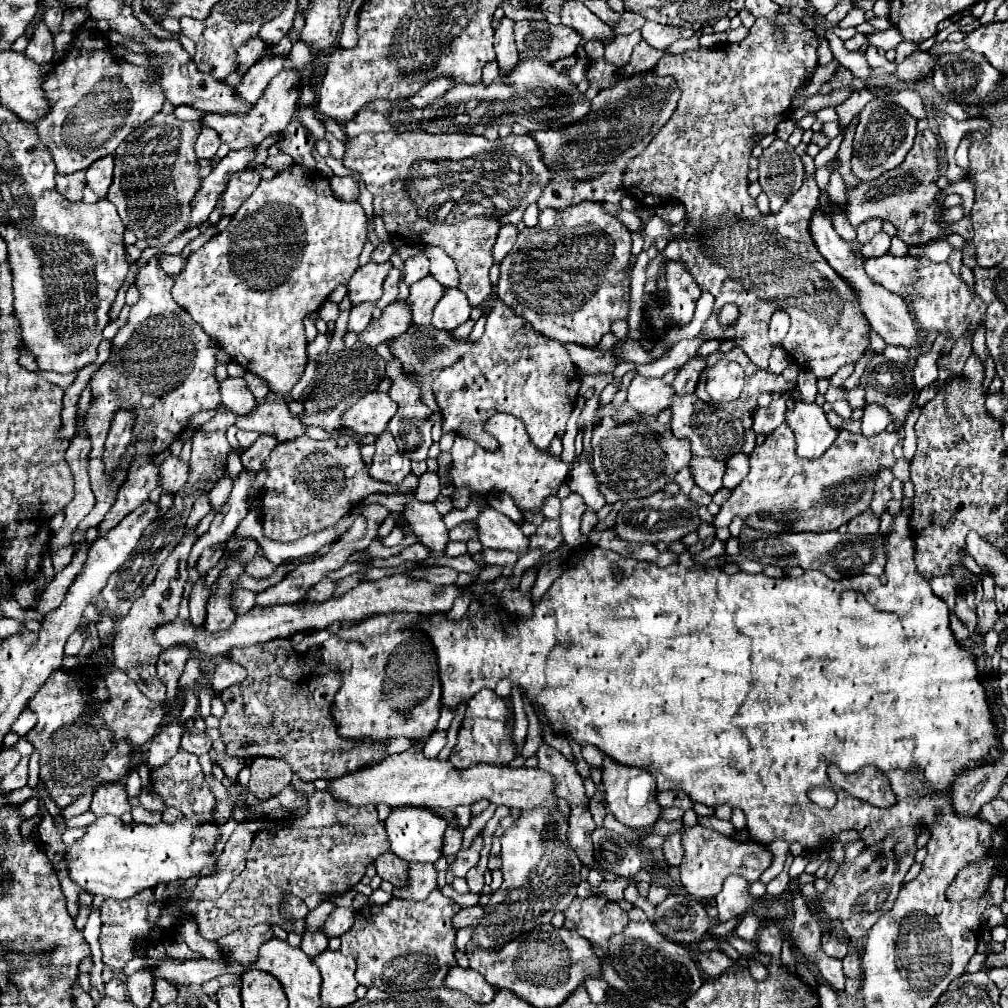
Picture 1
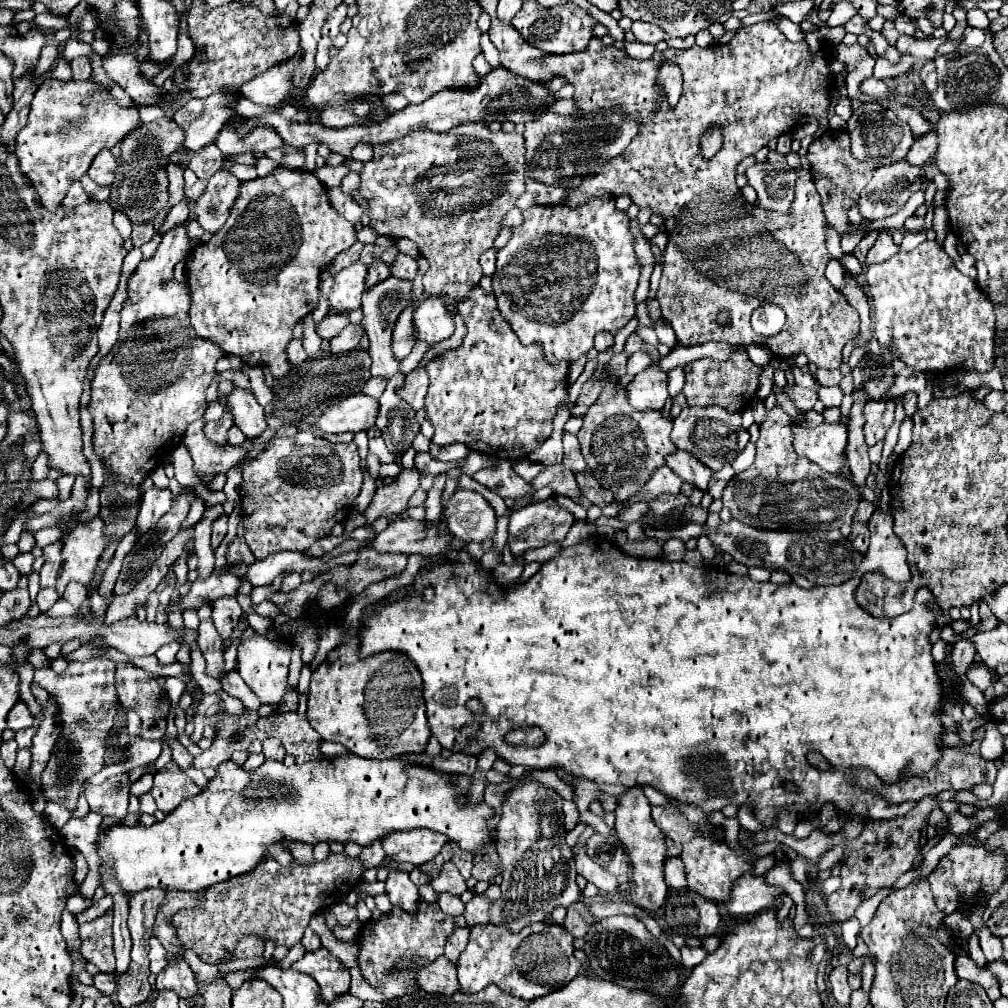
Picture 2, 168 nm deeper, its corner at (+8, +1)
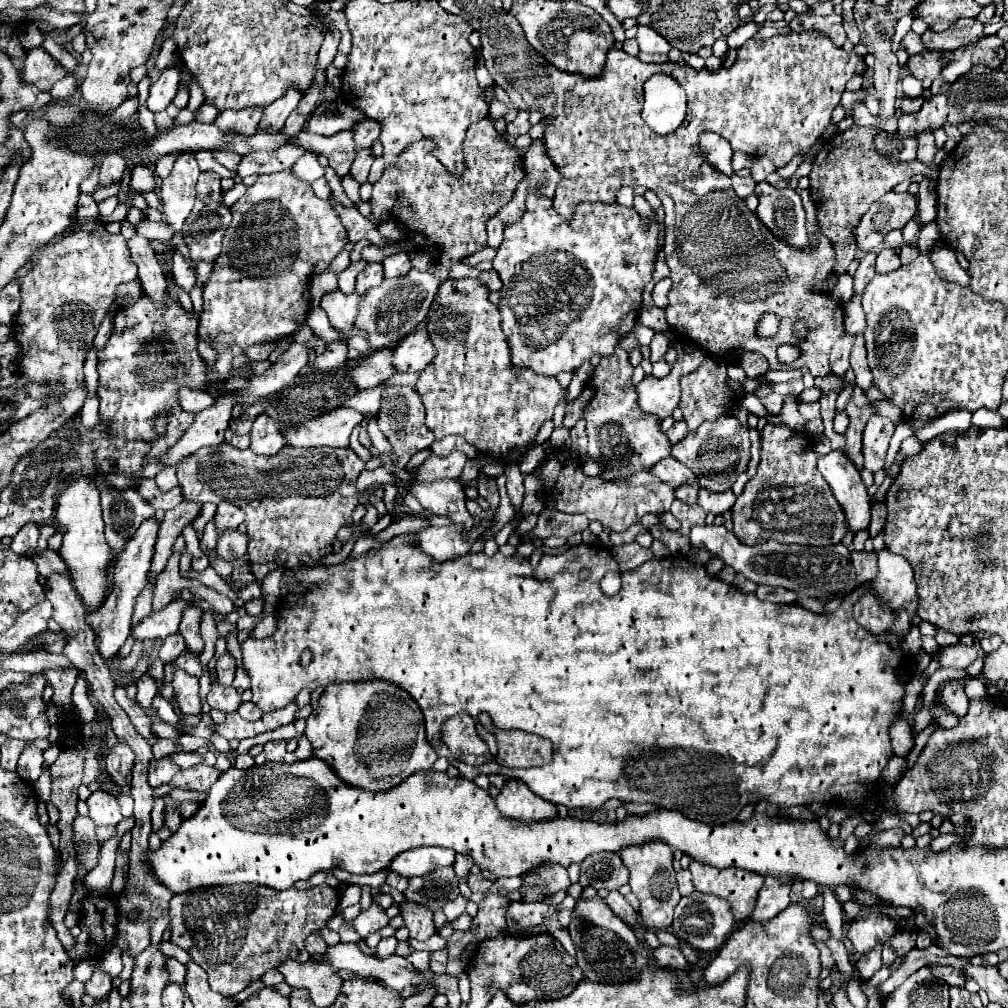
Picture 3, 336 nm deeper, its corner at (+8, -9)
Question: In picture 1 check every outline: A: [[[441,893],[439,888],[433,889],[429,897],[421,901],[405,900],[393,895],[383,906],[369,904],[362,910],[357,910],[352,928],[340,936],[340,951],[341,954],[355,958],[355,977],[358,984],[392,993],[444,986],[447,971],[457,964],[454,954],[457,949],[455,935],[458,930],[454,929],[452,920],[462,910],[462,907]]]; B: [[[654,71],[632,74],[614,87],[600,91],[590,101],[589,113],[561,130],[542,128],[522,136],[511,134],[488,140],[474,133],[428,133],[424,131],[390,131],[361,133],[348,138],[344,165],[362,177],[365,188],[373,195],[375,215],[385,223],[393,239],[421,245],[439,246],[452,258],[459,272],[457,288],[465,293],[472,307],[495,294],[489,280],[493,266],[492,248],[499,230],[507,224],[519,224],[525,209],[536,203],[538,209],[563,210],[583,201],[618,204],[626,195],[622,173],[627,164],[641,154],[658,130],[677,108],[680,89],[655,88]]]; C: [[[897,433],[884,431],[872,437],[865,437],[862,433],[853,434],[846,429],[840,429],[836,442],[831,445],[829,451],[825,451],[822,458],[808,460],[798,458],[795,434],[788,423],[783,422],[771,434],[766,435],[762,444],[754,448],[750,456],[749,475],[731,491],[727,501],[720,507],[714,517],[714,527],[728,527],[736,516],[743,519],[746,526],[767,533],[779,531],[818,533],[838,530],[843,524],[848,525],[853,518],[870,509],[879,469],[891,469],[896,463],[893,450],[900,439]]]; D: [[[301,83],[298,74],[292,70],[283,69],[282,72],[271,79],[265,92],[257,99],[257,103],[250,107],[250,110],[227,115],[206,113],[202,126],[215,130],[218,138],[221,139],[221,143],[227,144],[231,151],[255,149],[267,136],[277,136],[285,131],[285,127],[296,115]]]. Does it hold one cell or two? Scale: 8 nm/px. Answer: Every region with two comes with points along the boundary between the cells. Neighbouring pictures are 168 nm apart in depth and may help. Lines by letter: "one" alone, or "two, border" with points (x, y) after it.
A: one
B: two, border (529, 132), (540, 152), (540, 158), (549, 173), (549, 181), (541, 188), (536, 203)
C: one
D: one

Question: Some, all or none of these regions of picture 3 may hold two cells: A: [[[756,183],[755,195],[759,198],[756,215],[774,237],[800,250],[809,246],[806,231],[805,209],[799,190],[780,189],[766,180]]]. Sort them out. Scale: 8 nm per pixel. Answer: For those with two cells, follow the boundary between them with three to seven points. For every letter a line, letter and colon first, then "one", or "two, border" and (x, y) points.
A: one

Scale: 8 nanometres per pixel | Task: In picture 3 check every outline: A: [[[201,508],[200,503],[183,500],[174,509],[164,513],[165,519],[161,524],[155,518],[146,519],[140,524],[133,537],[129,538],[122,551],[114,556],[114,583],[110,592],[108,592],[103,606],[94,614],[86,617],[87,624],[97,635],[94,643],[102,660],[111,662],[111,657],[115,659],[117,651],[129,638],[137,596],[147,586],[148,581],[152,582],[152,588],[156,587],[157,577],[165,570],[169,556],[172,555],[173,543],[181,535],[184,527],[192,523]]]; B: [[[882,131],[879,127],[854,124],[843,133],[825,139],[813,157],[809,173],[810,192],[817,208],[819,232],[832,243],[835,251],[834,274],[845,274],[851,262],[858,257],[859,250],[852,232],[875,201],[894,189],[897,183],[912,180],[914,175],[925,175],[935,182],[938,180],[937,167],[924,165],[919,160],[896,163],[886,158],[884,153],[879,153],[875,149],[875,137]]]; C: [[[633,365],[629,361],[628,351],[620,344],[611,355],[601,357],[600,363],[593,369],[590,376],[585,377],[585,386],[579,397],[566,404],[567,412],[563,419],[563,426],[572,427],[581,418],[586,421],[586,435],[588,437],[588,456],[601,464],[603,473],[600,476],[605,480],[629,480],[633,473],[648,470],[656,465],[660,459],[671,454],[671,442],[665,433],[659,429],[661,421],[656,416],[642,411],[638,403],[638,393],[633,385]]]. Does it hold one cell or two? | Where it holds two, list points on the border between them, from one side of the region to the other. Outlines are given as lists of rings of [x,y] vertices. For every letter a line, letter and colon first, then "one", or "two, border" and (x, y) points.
A: two, border (160, 524), (153, 546), (151, 564), (147, 573), (149, 580)
B: one
C: one

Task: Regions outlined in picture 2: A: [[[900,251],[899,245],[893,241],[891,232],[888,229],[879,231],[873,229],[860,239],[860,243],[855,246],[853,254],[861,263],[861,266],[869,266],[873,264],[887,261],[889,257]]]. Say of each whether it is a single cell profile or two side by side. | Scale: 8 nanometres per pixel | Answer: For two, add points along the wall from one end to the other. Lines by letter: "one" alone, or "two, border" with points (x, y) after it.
A: two, border (880, 231), (864, 256), (864, 265)

